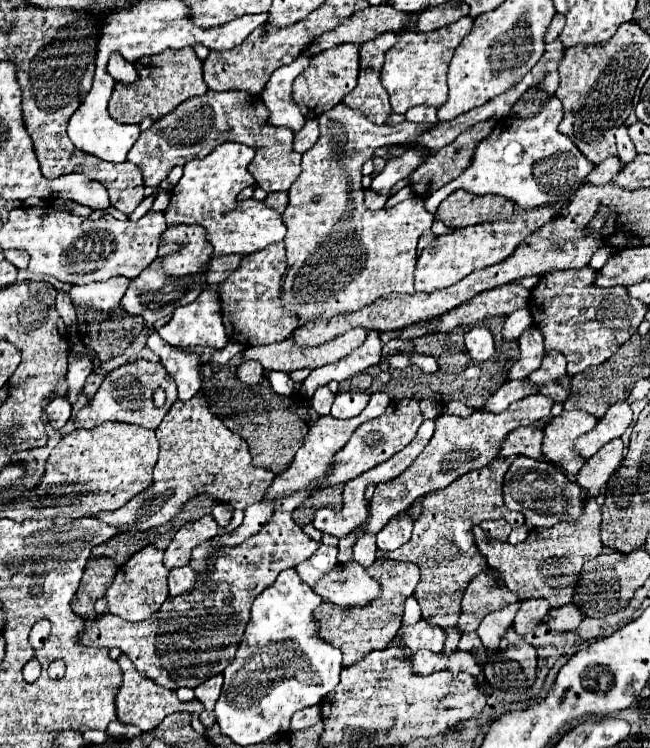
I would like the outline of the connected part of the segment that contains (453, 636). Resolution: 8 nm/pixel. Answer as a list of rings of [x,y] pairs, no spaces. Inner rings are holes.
[[[500,457],[490,465],[466,473],[458,481],[452,481],[448,489],[428,493],[422,497],[422,513],[420,519],[414,521],[412,539],[392,553],[380,553],[380,551],[376,553],[378,557],[410,561],[420,567],[422,577],[416,587],[416,599],[420,601],[422,617],[428,619],[428,623],[448,631],[444,653],[452,653],[458,649],[460,633],[456,629],[458,629],[462,593],[476,575],[488,569],[488,563],[484,561],[484,557],[475,545],[473,527],[482,523],[484,519],[506,519],[514,527],[524,523],[524,515],[518,511],[510,511],[502,499],[502,481],[510,463],[512,463],[510,459]]]

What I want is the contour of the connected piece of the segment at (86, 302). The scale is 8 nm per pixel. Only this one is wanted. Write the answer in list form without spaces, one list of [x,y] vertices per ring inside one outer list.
[[[112,277],[104,283],[88,283],[84,287],[72,287],[70,297],[72,297],[74,305],[110,311],[120,305],[120,299],[124,297],[128,283],[130,283],[130,279],[126,279],[126,277]]]

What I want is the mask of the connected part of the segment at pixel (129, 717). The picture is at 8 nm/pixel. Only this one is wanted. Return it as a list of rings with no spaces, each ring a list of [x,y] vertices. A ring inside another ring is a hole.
[[[120,657],[118,661],[120,669],[124,671],[124,683],[118,691],[118,699],[116,699],[116,709],[118,709],[118,719],[122,723],[130,723],[130,725],[136,725],[140,727],[142,731],[152,731],[156,729],[164,717],[172,715],[172,713],[178,713],[178,711],[188,711],[188,713],[202,713],[204,711],[204,705],[198,701],[198,699],[192,699],[188,703],[182,703],[178,701],[176,693],[170,691],[170,689],[164,689],[160,685],[156,685],[152,679],[146,679],[142,677],[136,667],[132,665],[132,661],[128,657]]]

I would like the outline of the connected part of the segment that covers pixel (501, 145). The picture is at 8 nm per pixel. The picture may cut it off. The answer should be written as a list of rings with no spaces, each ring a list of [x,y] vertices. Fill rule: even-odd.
[[[552,97],[552,101],[548,101],[536,115],[524,119],[500,119],[496,129],[492,131],[492,137],[486,137],[480,143],[480,149],[476,149],[472,165],[456,181],[450,181],[428,199],[424,199],[426,209],[436,215],[438,205],[456,189],[464,189],[476,195],[498,193],[508,197],[522,209],[544,205],[558,207],[556,203],[572,201],[572,195],[586,183],[586,177],[590,175],[594,165],[580,153],[580,149],[576,149],[576,145],[568,137],[558,133],[560,117],[562,105],[556,97]]]

